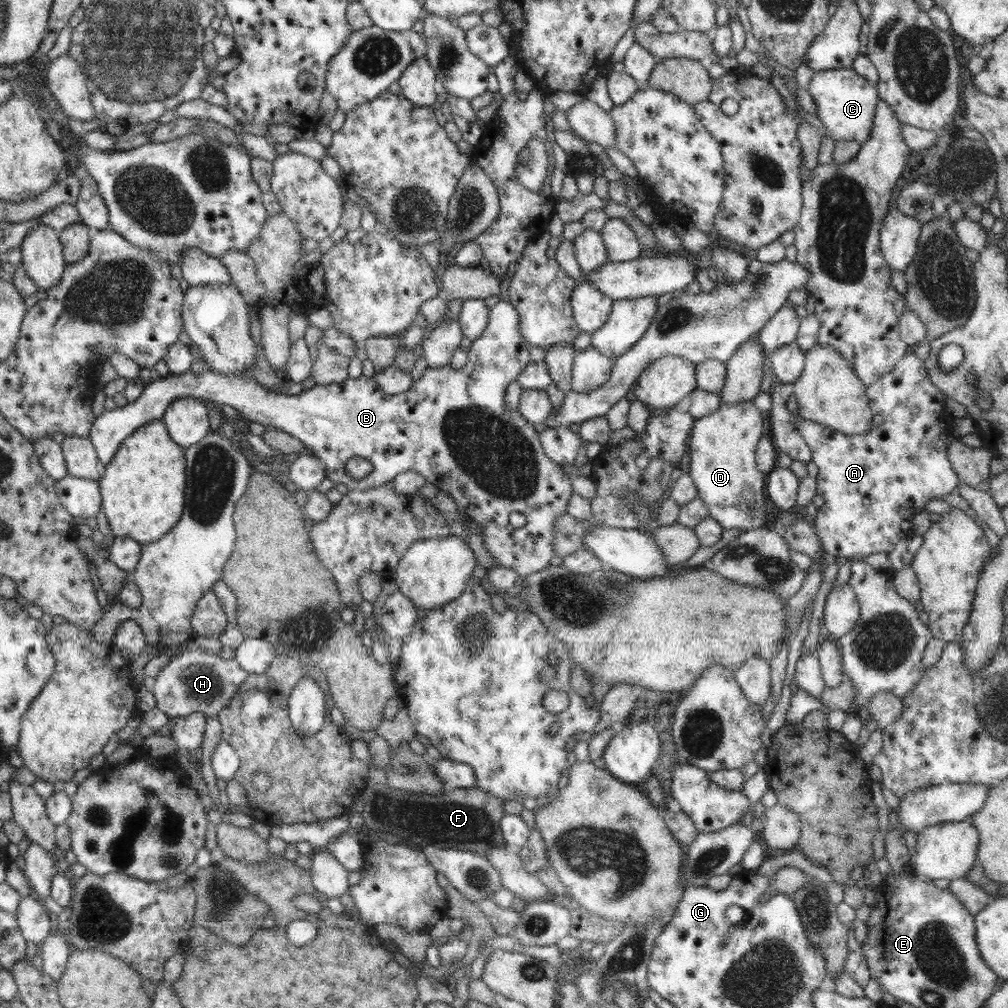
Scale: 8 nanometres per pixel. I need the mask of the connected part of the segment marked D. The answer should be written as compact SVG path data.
M750 400L721 404L716 412L695 420L692 425L685 463L689 466L689 475L696 485L698 497L723 530L738 528L749 531L765 527L768 522L766 474L758 470L755 461L758 441L764 434L764 418L760 413Z

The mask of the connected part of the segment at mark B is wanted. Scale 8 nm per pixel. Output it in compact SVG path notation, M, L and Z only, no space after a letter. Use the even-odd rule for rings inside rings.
M499 300L489 308L486 328L477 339L471 341L467 363L461 369L452 371L450 363L440 368L427 367L422 377L414 381L407 391L396 394L386 394L373 377L363 374L358 378L348 376L346 380L332 385L316 384L296 395L269 391L256 379L245 375L222 374L207 369L200 373L188 370L181 375L170 374L151 382L136 400L126 406L111 411L108 409L96 417L87 437L92 441L99 460L107 465L125 438L149 422L162 420L165 410L174 400L191 396L209 405L228 404L235 408L242 418L252 423L285 430L303 442L312 454L321 460L326 476L335 484L345 484L349 490L376 488L394 480L401 472L415 470L425 478L431 492L444 490L447 496L456 500L459 513L472 519L474 524L481 528L486 550L492 554L498 567L513 568L523 580L529 574L550 566L549 562L555 556L552 546L553 528L557 518L566 512L568 500L574 491L571 485L572 477L568 477L560 468L560 464L556 464L544 454L534 423L526 421L518 412L510 412L504 403L506 387L513 380L517 380L522 369L532 362L528 352L530 344L520 334L520 323L516 308L504 300ZM356 456L366 458L373 464L373 470L360 480L352 479L344 469L347 460ZM512 512L524 514L527 518L526 524L521 528L510 525L508 516Z

